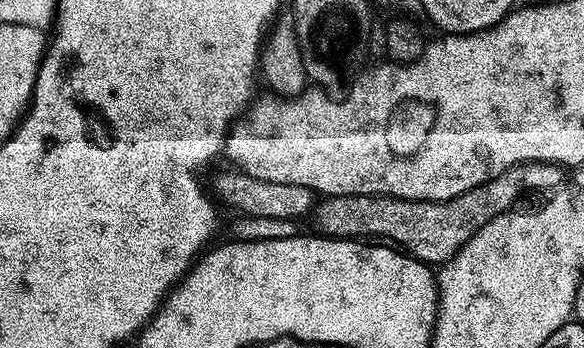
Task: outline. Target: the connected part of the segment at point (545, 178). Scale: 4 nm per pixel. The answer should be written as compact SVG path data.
M524 162L521 166L512 166L506 172L494 176L486 184L472 188L457 198L448 202L411 202L401 198L386 198L375 194L355 194L354 196L325 197L324 202L313 209L310 218L316 221L316 226L325 238L346 238L349 240L387 240L393 247L399 248L405 254L411 254L420 262L443 264L456 255L460 249L475 236L480 228L494 216L513 209L523 194L544 194L555 191L566 181L565 167L546 162Z

